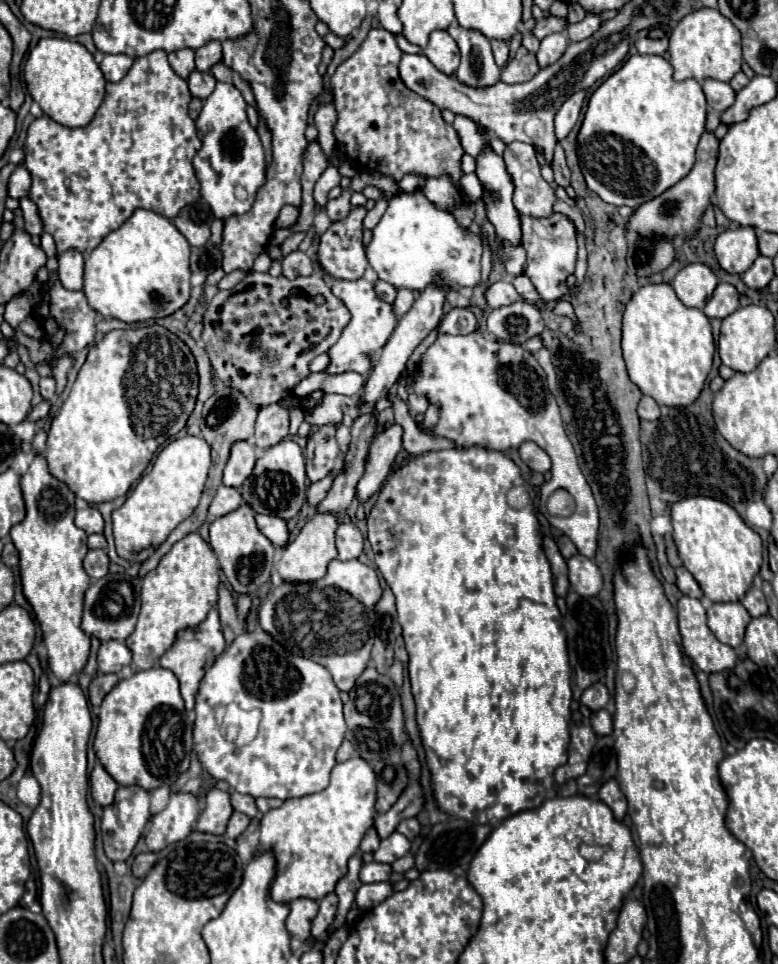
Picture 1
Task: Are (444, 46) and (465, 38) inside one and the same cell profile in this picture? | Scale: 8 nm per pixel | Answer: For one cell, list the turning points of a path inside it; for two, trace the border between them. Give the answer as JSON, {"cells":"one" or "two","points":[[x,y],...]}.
{"cells":"two","points":[[447,30],[448,34],[456,40],[460,51],[461,62],[455,74]]}

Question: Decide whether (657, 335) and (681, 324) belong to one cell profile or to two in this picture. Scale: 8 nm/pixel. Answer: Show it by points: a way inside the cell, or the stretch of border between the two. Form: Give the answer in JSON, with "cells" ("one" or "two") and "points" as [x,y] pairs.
{"cells":"one","points":[[668,322]]}

